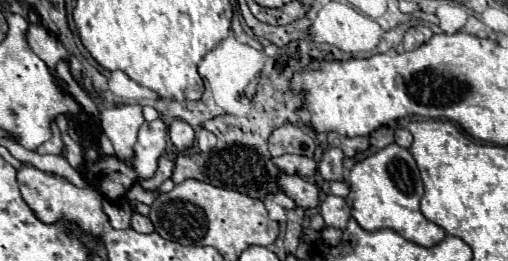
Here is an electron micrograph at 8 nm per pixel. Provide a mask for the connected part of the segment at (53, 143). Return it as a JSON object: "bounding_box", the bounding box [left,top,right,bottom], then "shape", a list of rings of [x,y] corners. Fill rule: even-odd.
{"bounding_box":[37,122,64,155],"shape":[[[52,122],[52,138],[42,144],[37,152],[39,154],[55,154],[60,155],[62,149],[64,147],[64,143],[62,141],[61,133],[59,128],[57,127],[55,122]]]}

